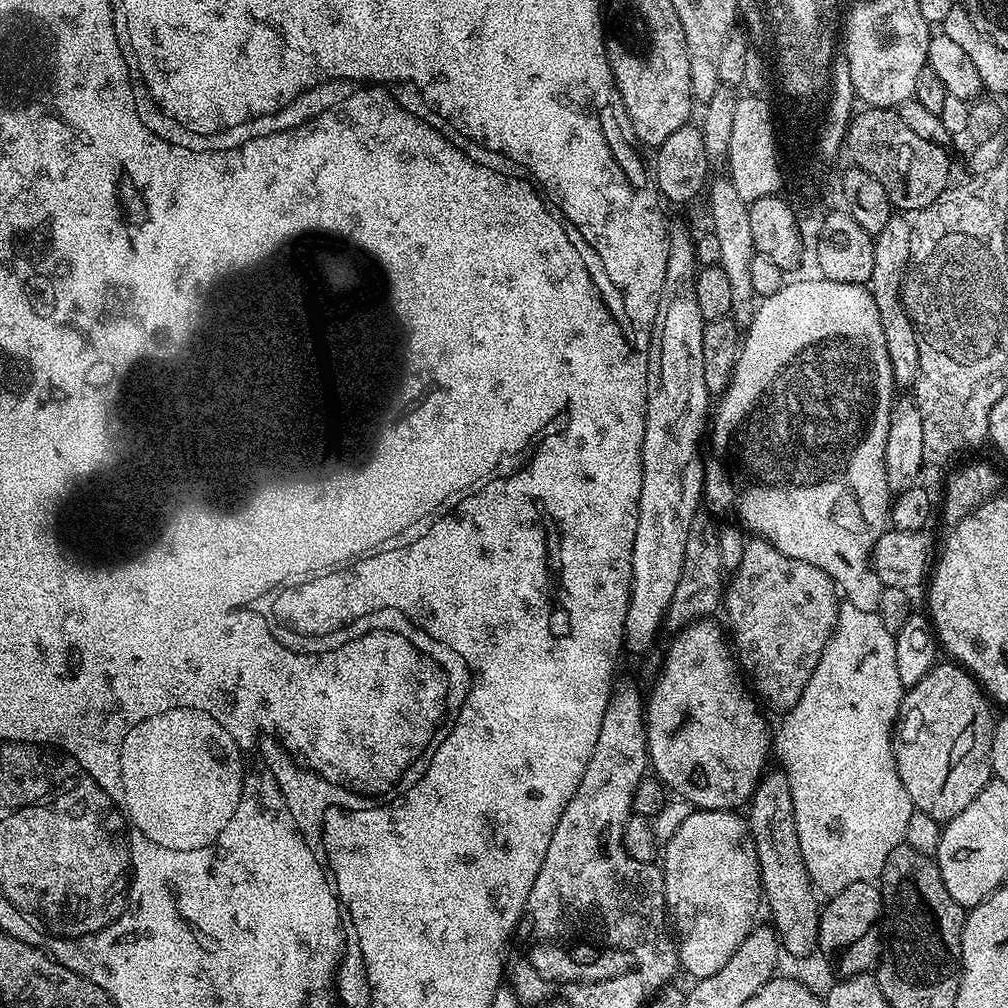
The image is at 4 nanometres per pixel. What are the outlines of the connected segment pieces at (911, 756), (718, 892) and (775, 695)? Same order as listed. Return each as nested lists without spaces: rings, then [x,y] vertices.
[[[937,663],[922,682],[905,691],[894,728],[896,773],[910,794],[912,807],[941,822],[962,814],[993,779],[993,705],[971,672],[947,663]]]
[[[697,810],[663,845],[662,860],[663,856],[664,903],[671,923],[676,923],[681,969],[688,971],[693,981],[710,978],[710,974],[718,974],[730,962],[730,954],[742,946],[757,923],[756,907],[762,904],[762,885],[756,841],[747,819],[739,811]]]
[[[752,538],[745,543],[742,562],[727,581],[722,608],[723,611],[728,611],[727,627],[730,629],[730,640],[741,669],[750,680],[752,675],[752,680],[756,683],[755,695],[761,701],[764,699],[779,714],[788,713],[802,698],[802,690],[806,690],[826,646],[832,640],[833,632],[836,631],[840,606],[836,583],[822,570],[818,570],[818,566],[810,566],[810,562],[782,554],[763,538]]]

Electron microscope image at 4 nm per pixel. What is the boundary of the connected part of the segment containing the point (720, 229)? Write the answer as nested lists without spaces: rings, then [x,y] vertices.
[[[724,178],[716,184],[716,188],[709,189],[710,194],[710,224],[715,237],[721,243],[720,267],[726,270],[730,281],[731,315],[739,326],[746,328],[752,323],[756,309],[756,295],[752,282],[752,260],[756,255],[751,235],[750,216],[747,201],[738,195],[738,190],[732,185],[731,179]]]

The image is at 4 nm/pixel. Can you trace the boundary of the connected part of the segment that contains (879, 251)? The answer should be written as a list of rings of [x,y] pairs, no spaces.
[[[900,214],[893,215],[892,220],[880,235],[875,237],[874,270],[870,281],[870,291],[878,306],[882,318],[882,328],[886,334],[886,344],[892,362],[892,377],[898,382],[915,381],[920,374],[920,355],[918,354],[918,338],[916,327],[912,324],[910,314],[902,302],[902,286],[904,275],[908,273],[908,264],[912,260],[912,242],[914,228]]]

